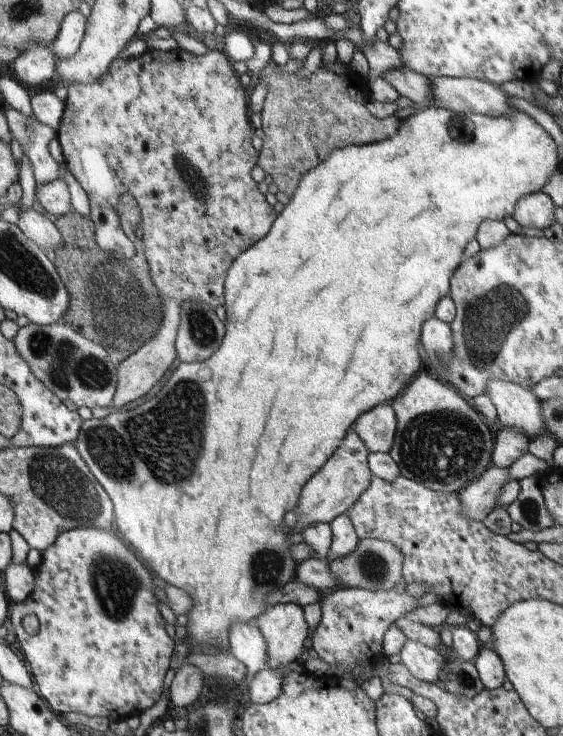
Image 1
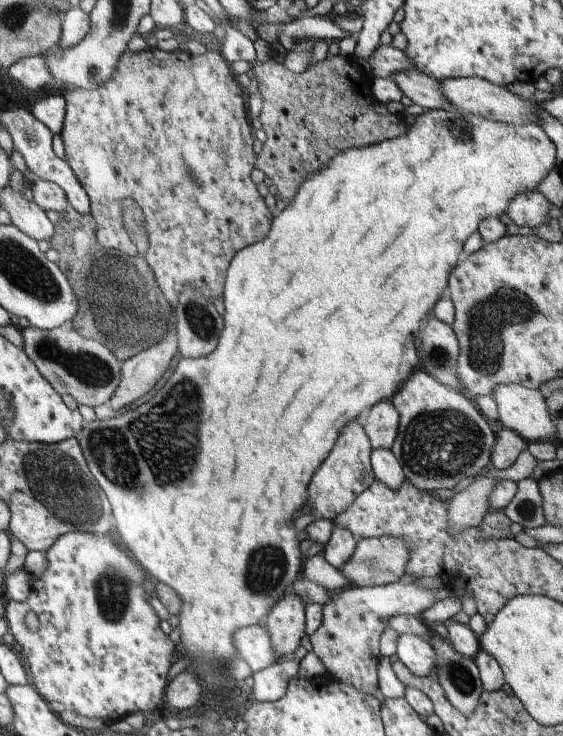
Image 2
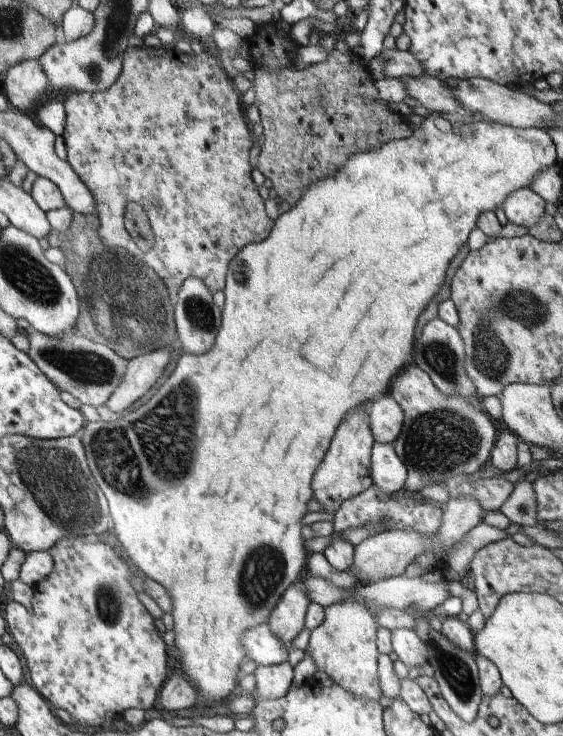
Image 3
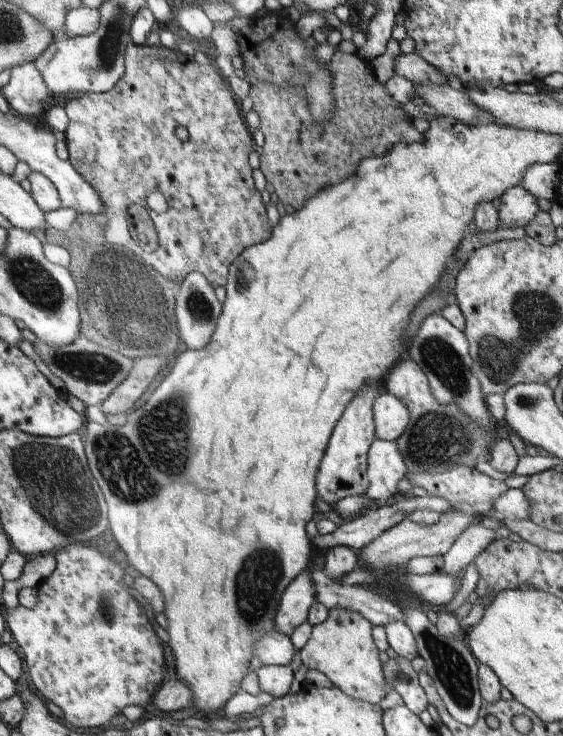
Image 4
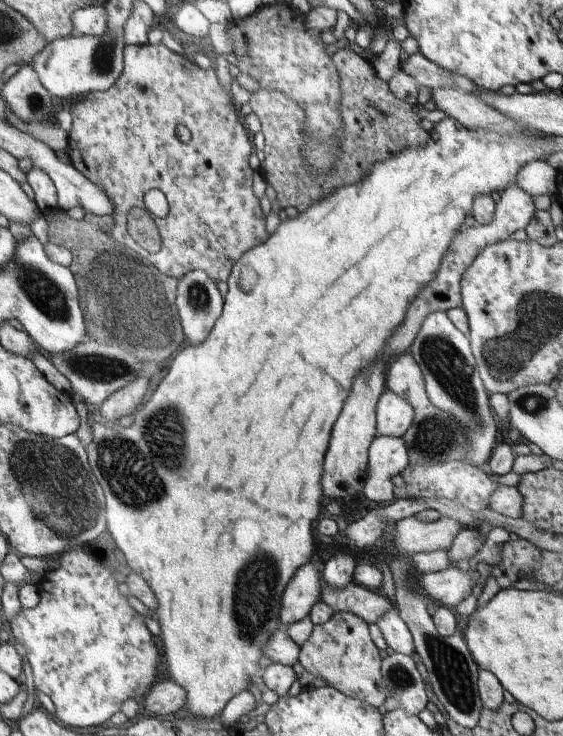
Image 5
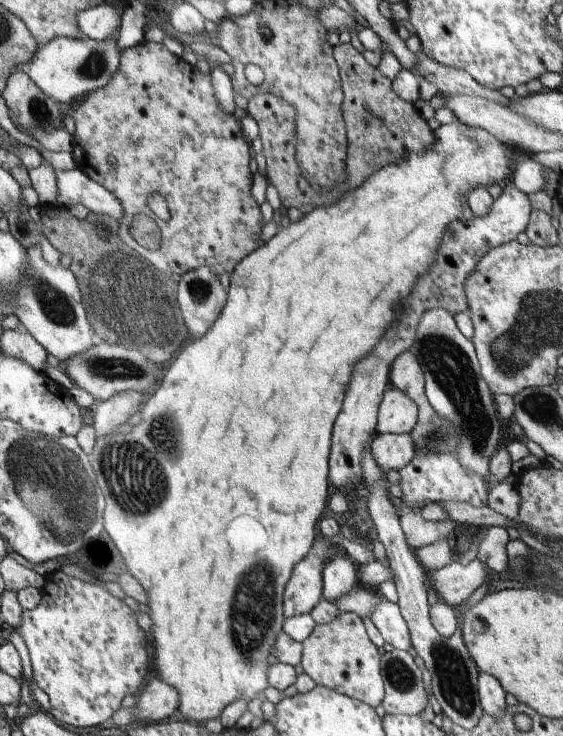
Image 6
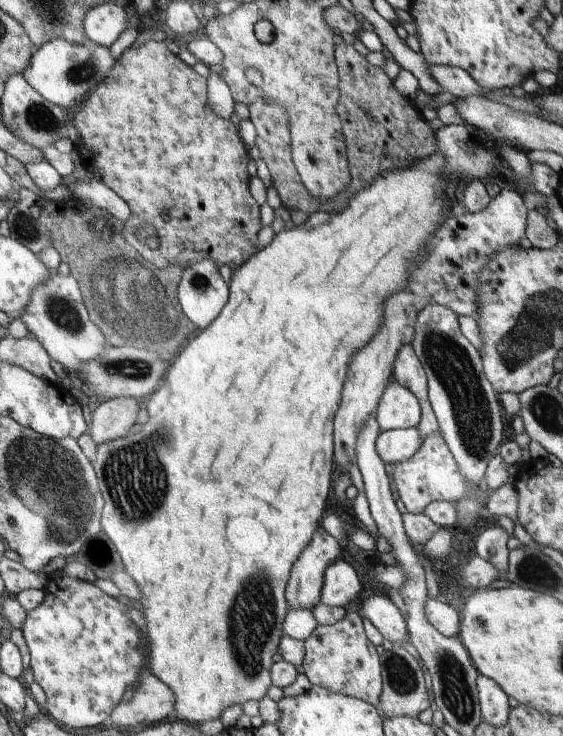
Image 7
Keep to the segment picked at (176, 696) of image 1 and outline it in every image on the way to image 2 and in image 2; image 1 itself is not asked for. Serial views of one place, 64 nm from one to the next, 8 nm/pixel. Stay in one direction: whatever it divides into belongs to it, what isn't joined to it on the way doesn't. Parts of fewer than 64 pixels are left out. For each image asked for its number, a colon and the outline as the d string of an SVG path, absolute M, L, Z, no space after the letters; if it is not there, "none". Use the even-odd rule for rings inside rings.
2: M179 672L171 684L167 686L167 694L165 694L165 708L173 708L173 710L187 710L191 706L195 706L195 702L201 696L201 684L195 680L193 672Z

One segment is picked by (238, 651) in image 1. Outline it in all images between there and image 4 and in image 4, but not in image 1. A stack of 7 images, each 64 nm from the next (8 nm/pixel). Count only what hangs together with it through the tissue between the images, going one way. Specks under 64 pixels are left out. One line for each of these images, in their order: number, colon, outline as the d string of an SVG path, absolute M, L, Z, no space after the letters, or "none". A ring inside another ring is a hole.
2: M263 624L247 626L235 632L235 648L239 650L239 658L249 664L253 672L259 672L271 664L277 664L281 658L273 650L273 642Z
3: M267 624L247 630L247 634L243 634L243 648L247 650L247 660L251 660L257 668L285 664L289 656L285 642L281 642Z
4: M275 628L263 638L255 642L255 656L265 664L265 666L289 666L289 662L295 656L295 646L291 644L289 636L277 632Z

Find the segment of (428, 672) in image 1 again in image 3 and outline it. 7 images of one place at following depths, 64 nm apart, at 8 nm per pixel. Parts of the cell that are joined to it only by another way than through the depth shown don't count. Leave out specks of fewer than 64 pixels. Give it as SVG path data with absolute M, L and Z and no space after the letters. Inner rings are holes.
M407 628L391 630L391 648L407 668L427 662L425 646L413 630L407 630Z

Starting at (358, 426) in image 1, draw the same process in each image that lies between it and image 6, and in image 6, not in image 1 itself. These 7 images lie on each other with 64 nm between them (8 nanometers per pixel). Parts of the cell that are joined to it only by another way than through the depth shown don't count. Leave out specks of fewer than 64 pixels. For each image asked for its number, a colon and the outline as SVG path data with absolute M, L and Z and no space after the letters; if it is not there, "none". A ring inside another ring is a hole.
2: M381 400L371 406L363 426L373 450L391 450L399 434L399 412L391 400Z
3: M381 394L373 400L369 406L369 426L373 440L379 444L393 444L399 438L405 426L405 414L391 394Z
4: M381 390L373 404L373 422L375 440L395 442L409 426L409 410L399 398L389 394L387 390Z
5: M385 388L385 392L377 402L375 418L377 418L377 428L375 428L377 438L379 436L401 438L409 430L409 426L413 426L415 410L405 398Z
6: M387 388L377 410L375 434L409 434L419 418L417 404L401 390Z

